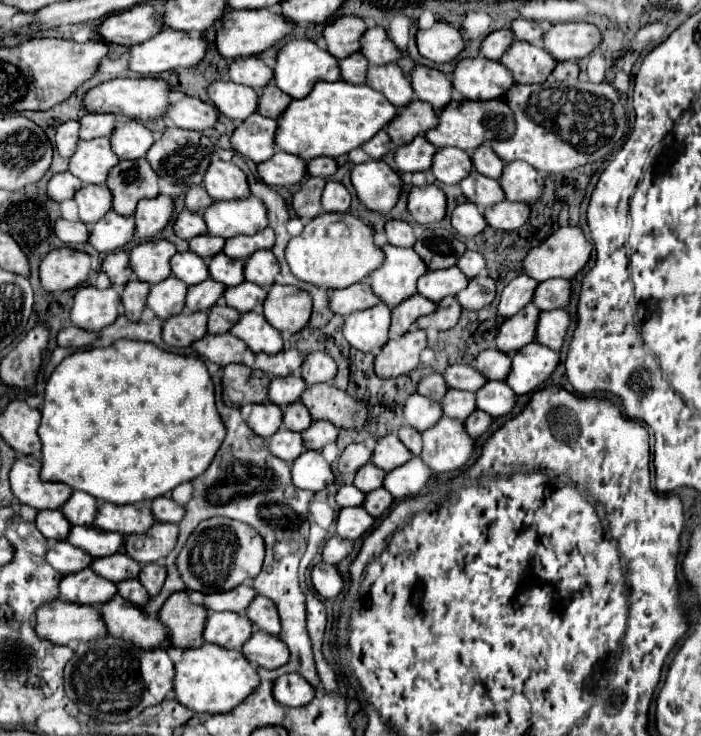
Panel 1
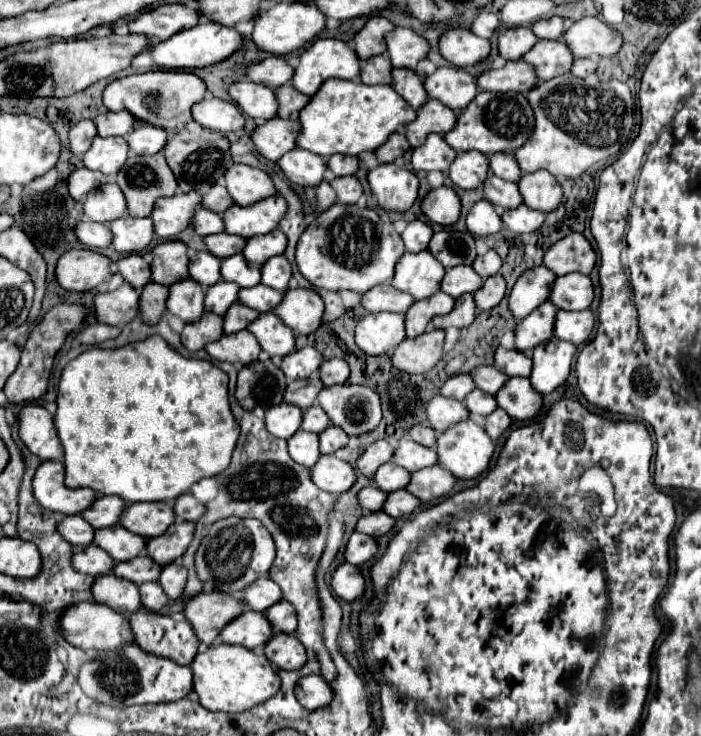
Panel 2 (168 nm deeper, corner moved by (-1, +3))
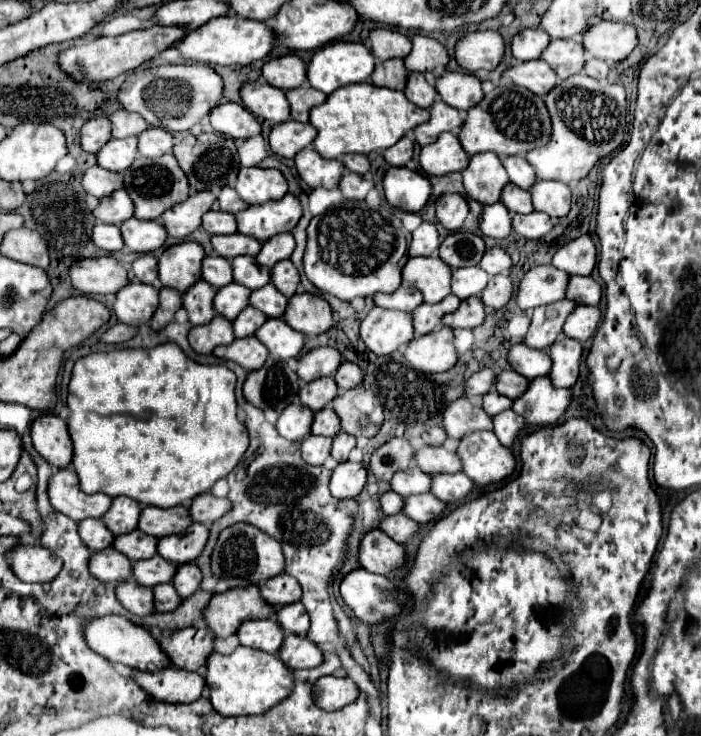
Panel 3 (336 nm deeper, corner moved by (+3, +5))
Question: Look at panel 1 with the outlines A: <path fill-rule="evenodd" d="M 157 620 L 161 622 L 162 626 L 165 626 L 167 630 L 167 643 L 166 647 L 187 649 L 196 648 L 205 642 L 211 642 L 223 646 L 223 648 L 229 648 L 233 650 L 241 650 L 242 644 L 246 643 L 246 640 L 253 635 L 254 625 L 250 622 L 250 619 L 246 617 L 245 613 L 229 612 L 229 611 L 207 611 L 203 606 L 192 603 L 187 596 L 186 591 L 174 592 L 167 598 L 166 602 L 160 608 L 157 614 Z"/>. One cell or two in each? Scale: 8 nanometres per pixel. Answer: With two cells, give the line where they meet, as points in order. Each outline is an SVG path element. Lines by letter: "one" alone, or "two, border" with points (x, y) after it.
A: two, border (207, 611), (202, 628), (203, 640)

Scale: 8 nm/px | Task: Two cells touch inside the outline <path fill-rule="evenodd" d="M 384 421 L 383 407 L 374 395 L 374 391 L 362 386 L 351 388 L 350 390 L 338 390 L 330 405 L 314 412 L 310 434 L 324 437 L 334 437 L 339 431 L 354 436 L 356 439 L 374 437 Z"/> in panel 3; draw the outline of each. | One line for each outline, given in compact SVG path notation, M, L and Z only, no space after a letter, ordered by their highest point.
M362 386L338 390L330 404L340 420L340 431L356 439L374 437L384 421L383 407L374 391Z
M330 405L314 412L310 434L324 437L334 437L340 431L340 420Z

